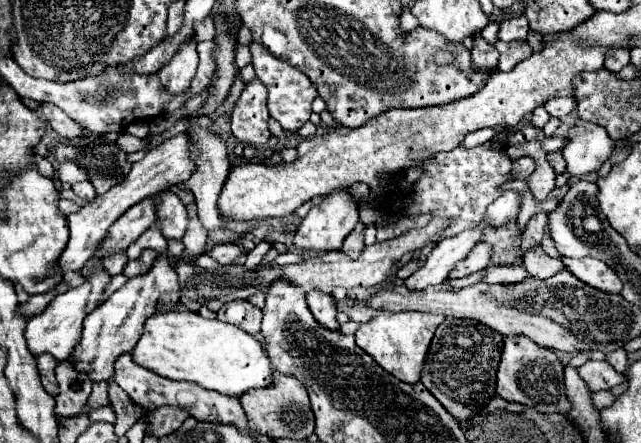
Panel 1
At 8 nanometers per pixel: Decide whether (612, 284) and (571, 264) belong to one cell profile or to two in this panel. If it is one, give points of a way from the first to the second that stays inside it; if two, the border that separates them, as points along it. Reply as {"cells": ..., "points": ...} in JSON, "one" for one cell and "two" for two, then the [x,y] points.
{"cells":"one","points":[[604,286]]}

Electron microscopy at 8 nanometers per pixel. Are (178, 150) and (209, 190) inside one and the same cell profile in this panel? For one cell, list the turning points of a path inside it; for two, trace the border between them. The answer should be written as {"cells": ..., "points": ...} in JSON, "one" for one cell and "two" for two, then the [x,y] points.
{"cells":"two","points":[[183,186],[188,181],[189,176],[192,176],[192,173],[195,171],[194,162],[189,156],[189,139],[186,132]]}

